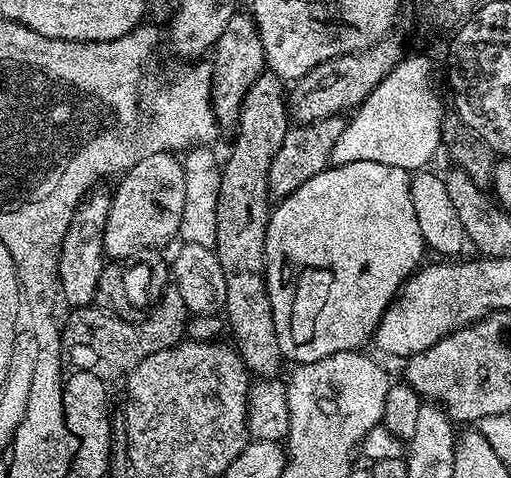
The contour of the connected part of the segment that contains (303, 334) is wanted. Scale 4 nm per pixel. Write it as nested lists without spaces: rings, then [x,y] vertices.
[[[355,162],[346,165],[334,165],[324,169],[319,175],[307,179],[299,191],[280,198],[272,206],[269,214],[269,226],[265,236],[265,282],[269,288],[271,311],[275,315],[275,335],[279,335],[279,347],[282,358],[293,360],[297,365],[315,363],[319,359],[327,359],[327,355],[336,353],[352,353],[360,350],[361,345],[370,344],[376,334],[379,319],[386,307],[393,302],[402,285],[413,276],[422,264],[421,256],[427,253],[425,240],[419,231],[419,223],[415,219],[415,206],[411,204],[411,173],[399,167],[391,167],[379,162]]]

